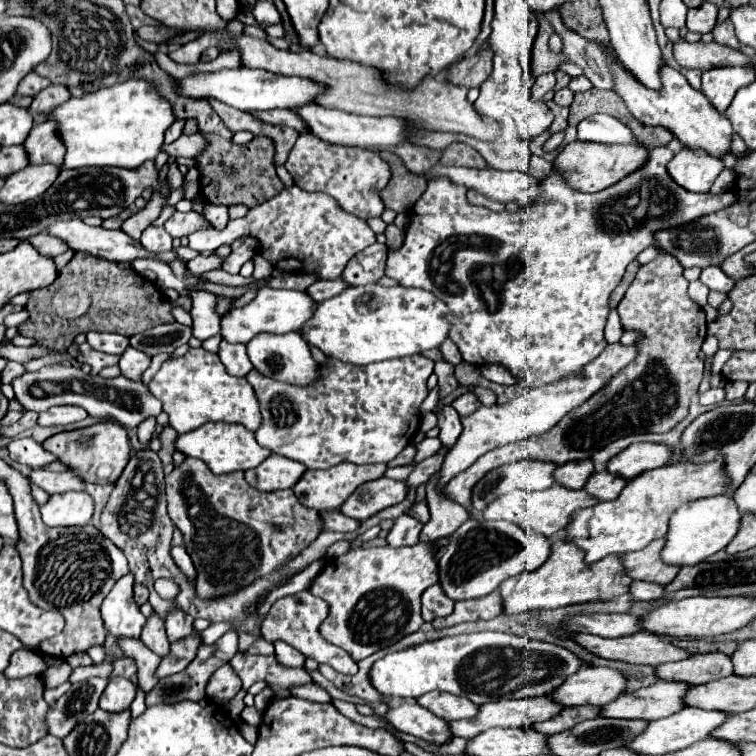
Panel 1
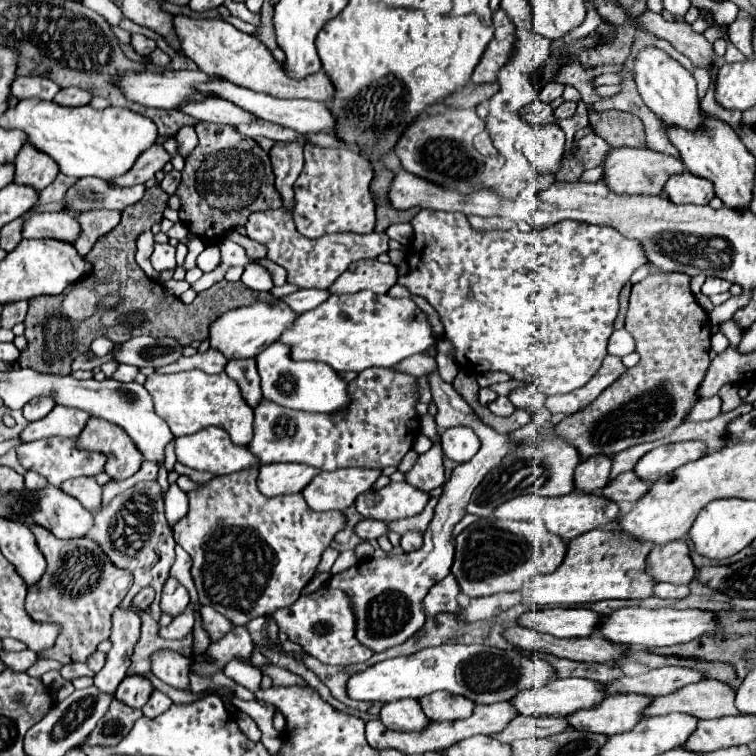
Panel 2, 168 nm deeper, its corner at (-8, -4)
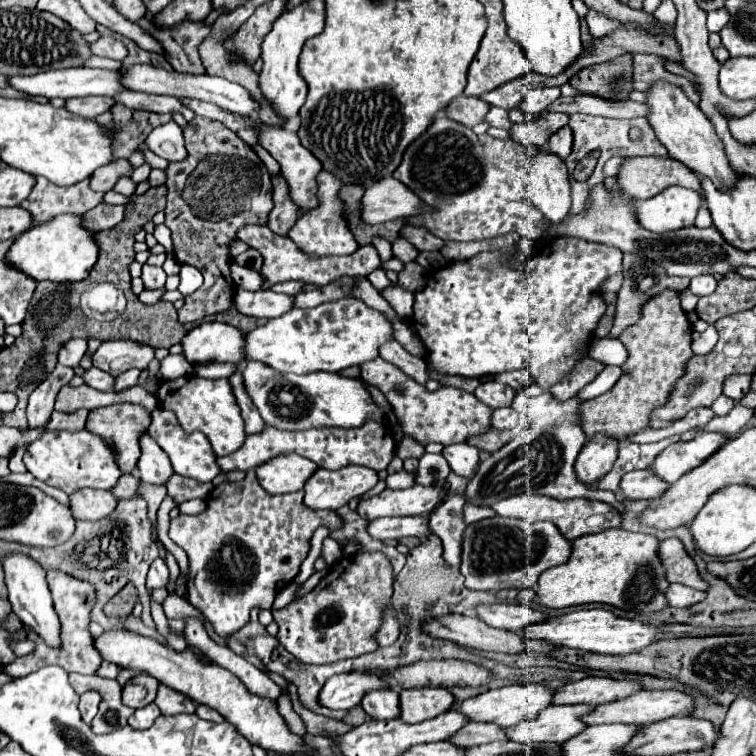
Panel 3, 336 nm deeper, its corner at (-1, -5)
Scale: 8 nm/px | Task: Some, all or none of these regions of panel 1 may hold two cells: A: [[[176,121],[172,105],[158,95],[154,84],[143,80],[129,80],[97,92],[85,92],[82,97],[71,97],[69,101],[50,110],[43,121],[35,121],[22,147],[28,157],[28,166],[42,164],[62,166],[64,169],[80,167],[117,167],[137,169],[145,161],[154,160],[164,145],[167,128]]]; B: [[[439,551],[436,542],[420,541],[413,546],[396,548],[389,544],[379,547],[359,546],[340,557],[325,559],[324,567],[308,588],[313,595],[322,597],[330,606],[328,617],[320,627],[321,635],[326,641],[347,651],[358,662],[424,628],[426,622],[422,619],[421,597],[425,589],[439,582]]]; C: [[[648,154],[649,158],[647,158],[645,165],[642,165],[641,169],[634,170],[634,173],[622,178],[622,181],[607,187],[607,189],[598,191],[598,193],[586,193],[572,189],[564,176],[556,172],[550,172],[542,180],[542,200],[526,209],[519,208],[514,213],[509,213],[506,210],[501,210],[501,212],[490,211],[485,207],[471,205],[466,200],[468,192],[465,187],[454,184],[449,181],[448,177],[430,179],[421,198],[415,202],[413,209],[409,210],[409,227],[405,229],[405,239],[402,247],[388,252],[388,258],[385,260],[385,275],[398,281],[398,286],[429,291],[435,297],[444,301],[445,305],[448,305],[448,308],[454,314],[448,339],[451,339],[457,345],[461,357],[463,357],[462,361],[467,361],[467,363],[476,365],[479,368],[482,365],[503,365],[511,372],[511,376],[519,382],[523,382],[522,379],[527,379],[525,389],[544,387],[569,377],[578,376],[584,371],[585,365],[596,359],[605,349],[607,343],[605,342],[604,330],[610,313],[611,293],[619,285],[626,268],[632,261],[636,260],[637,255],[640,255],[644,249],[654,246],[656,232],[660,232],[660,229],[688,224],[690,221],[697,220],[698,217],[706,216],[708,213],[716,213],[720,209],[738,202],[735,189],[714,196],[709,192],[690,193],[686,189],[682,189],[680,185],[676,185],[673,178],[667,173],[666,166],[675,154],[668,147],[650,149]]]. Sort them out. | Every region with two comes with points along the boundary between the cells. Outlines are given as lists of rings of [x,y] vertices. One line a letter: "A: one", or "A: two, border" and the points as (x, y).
A: two, border (46, 119), (51, 120), (55, 125), (56, 135), (64, 147), (62, 166)
B: one
C: one

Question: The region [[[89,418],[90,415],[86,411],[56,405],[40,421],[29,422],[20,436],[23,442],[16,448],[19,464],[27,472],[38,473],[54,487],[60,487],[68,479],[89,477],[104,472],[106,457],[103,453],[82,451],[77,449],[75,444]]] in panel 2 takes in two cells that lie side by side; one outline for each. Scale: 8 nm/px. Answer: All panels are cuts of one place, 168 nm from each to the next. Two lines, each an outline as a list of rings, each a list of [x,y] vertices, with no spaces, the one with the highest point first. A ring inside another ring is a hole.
[[[56,405],[40,421],[29,422],[20,438],[23,442],[38,441],[53,436],[76,440],[89,418],[90,415],[86,411]]]
[[[47,437],[38,441],[22,442],[16,448],[16,456],[19,464],[25,470],[41,475],[54,487],[60,487],[64,481],[76,477],[94,476],[104,472],[106,457],[103,453],[82,451],[77,449],[75,440],[63,437]]]

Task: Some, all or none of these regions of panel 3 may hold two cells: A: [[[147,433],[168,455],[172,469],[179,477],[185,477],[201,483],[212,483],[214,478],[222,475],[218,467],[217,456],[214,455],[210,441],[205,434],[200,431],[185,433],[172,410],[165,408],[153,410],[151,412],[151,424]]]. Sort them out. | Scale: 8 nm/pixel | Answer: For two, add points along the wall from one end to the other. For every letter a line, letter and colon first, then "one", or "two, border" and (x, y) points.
A: one

